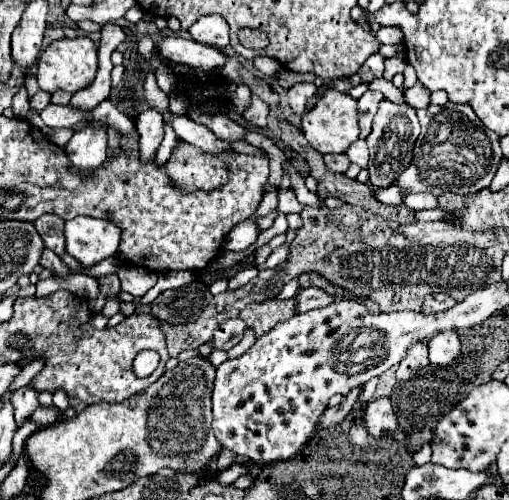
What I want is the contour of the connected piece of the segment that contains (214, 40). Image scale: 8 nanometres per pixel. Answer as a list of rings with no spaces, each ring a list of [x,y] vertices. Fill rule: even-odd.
[[[202,16],[190,26],[188,32],[196,42],[200,42],[204,46],[224,50],[230,44],[228,26],[220,16]]]

